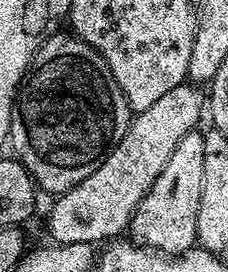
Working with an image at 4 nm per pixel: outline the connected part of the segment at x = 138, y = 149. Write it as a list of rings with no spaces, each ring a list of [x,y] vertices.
[[[196,84],[179,86],[166,92],[166,96],[161,96],[151,108],[139,111],[126,128],[126,136],[122,136],[120,143],[109,152],[106,160],[102,160],[102,164],[97,170],[90,176],[86,176],[86,180],[82,180],[82,184],[74,184],[74,188],[70,188],[53,201],[52,210],[46,216],[46,222],[48,222],[48,234],[52,237],[49,239],[55,245],[65,246],[83,242],[89,244],[102,242],[101,244],[104,244],[123,235],[120,234],[123,230],[125,233],[129,229],[138,204],[144,199],[146,192],[150,192],[154,180],[158,180],[158,176],[162,176],[162,168],[166,168],[166,160],[170,160],[170,156],[174,156],[174,148],[178,148],[178,144],[182,144],[182,136],[186,136],[201,125],[199,123],[200,113],[203,110],[205,113],[206,110],[206,94],[205,91],[203,94],[200,90],[203,89]]]

